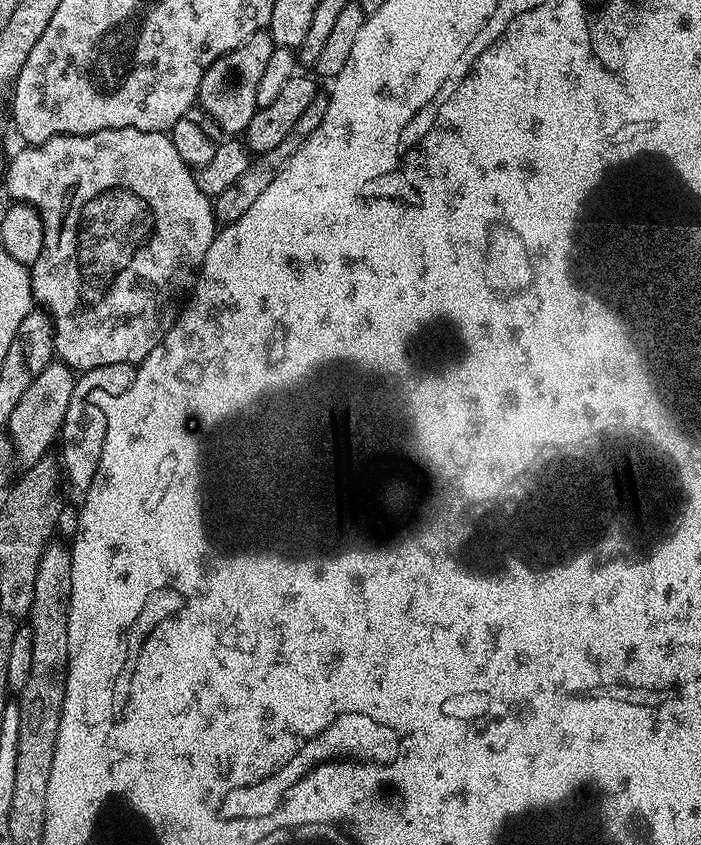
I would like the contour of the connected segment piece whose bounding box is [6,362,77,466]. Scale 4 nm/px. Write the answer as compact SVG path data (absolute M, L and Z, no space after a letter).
M53 362L30 382L26 394L14 406L14 414L10 414L7 433L12 437L12 444L18 450L18 460L21 465L27 466L38 462L49 455L51 444L57 443L60 428L66 418L66 406L70 406L70 394L74 394L77 377L73 369L63 362Z

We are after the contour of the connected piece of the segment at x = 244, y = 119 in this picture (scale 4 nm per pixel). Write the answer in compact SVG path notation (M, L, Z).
M267 30L255 32L250 38L246 38L246 42L242 42L242 46L222 54L222 58L215 60L206 74L202 74L198 104L221 133L247 133L257 110L258 82L262 78L262 70L266 70L266 62L270 62L270 54L274 54L276 48Z

